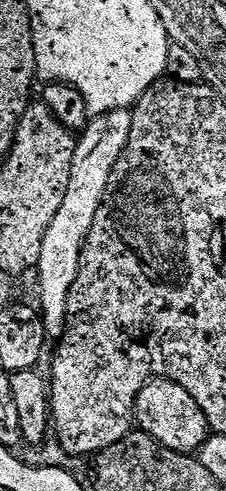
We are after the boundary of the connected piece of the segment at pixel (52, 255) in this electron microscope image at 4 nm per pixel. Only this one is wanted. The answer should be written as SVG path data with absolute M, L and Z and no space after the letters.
M118 109L92 116L88 120L87 128L78 134L73 155L73 171L69 175L69 191L65 191L61 211L57 211L53 223L49 223L49 231L45 231L45 243L41 243L41 259L37 266L37 308L48 338L62 337L67 326L69 291L77 279L83 244L93 227L93 219L97 219L97 211L109 187L109 175L113 175L113 167L117 167L129 143L129 131L133 127L131 114L131 109Z

